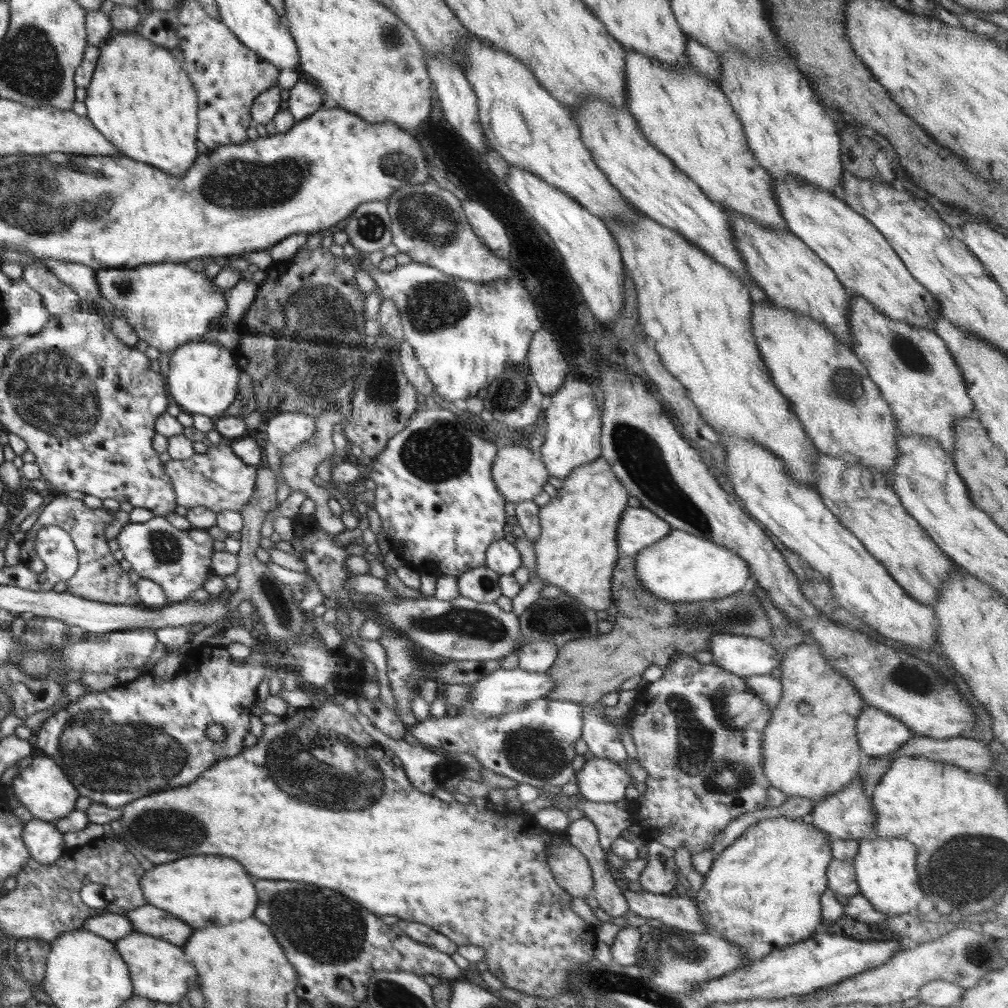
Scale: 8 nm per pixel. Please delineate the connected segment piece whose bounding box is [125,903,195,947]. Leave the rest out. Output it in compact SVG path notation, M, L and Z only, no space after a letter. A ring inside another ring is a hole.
M149 903L128 911L125 915L133 921L135 932L168 940L170 944L180 947L186 944L195 930L169 912Z

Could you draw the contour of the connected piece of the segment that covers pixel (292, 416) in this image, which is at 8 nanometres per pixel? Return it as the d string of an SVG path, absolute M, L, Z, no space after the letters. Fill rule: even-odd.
M287 412L267 422L268 439L278 450L290 454L315 434L315 418L301 412Z

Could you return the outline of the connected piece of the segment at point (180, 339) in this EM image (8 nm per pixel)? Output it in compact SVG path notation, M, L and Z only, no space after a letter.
M152 263L131 269L117 267L108 267L107 269L102 268L96 271L96 279L98 279L100 295L113 304L114 317L129 322L133 325L141 340L146 341L150 346L154 346L154 348L164 353L171 353L175 348L181 347L182 344L189 343L190 341L210 338L216 330L216 325L219 322L219 319L225 314L227 307L227 294L230 294L230 290L222 291L222 289L214 287L214 285L212 285L212 279L208 278L204 272L193 272L185 265L185 263Z

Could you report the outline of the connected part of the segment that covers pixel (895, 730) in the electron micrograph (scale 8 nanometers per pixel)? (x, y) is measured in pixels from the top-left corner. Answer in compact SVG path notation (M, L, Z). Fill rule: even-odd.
M864 707L855 722L858 744L870 757L893 755L914 736L901 720L874 707Z

